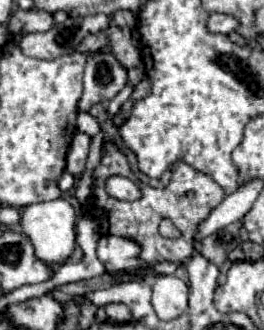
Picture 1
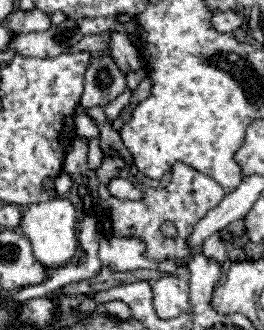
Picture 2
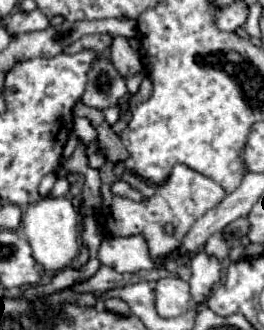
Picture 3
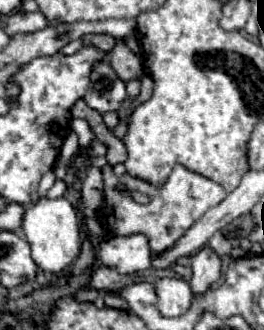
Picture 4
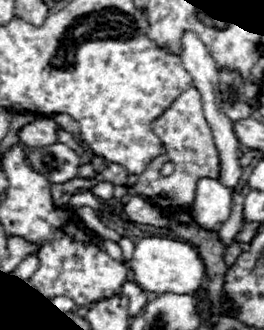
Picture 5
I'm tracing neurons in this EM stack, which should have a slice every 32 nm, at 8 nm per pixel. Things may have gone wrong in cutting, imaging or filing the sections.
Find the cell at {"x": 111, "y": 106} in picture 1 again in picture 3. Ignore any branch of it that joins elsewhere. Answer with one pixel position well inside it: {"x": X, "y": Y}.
{"x": 113, "y": 115}

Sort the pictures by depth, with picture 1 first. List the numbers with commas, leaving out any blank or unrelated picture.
1, 2, 3, 4, 5

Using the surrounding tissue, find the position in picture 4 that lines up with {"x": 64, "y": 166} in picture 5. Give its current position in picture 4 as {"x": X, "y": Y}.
{"x": 105, "y": 103}

